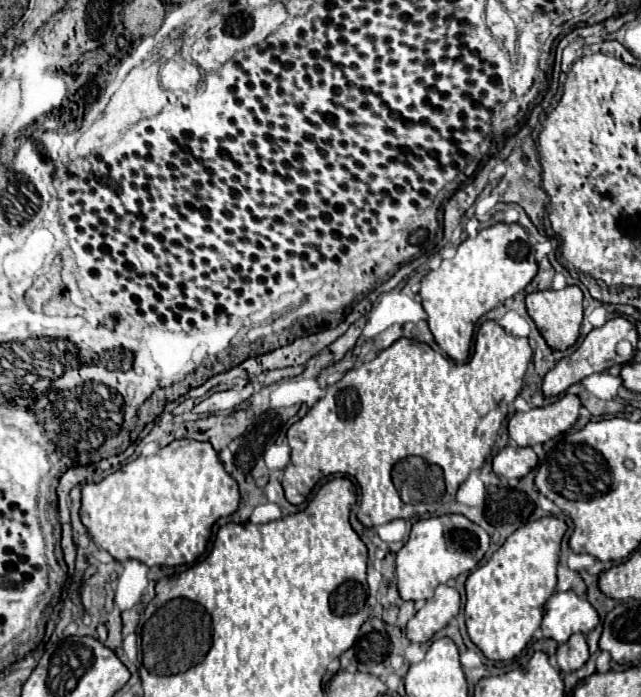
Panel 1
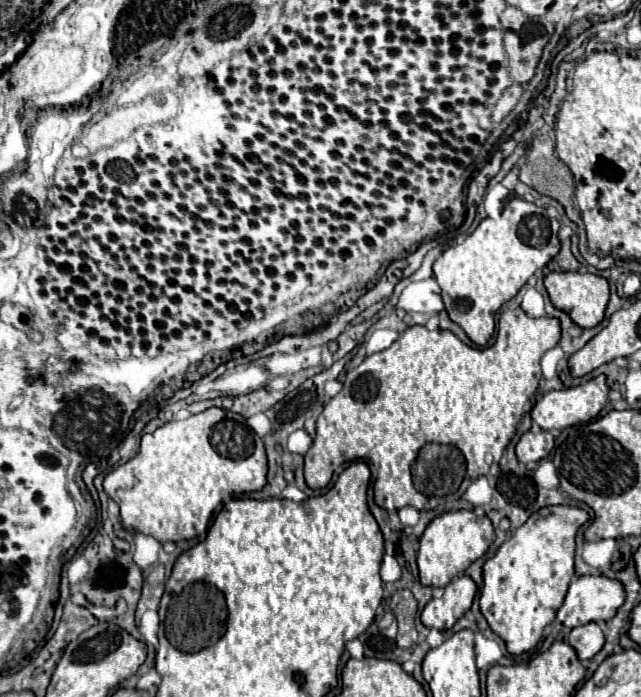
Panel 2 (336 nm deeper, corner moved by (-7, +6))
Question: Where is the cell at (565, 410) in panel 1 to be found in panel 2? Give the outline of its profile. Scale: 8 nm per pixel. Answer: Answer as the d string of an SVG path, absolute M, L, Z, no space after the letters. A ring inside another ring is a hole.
M600 375L600 377L594 377L578 387L570 387L570 389L562 389L562 391L548 391L542 399L538 399L538 403L532 407L530 411L530 417L532 421L544 429L544 431L550 431L550 429L564 429L564 427L570 427L570 425L576 425L576 423L586 423L590 419L594 419L602 407L606 405L606 395L608 395L608 385L606 385L606 377Z

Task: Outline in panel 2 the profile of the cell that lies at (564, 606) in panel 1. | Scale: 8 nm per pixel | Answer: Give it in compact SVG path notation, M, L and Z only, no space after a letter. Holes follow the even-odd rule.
M604 575L574 577L566 593L566 601L556 613L556 619L574 629L590 621L608 621L624 603L624 587L620 581Z

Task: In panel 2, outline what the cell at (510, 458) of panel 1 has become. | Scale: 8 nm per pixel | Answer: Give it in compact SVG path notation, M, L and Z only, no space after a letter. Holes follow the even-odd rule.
M530 429L516 443L516 457L524 465L538 463L540 459L548 457L552 447L554 447L554 437L548 431Z

